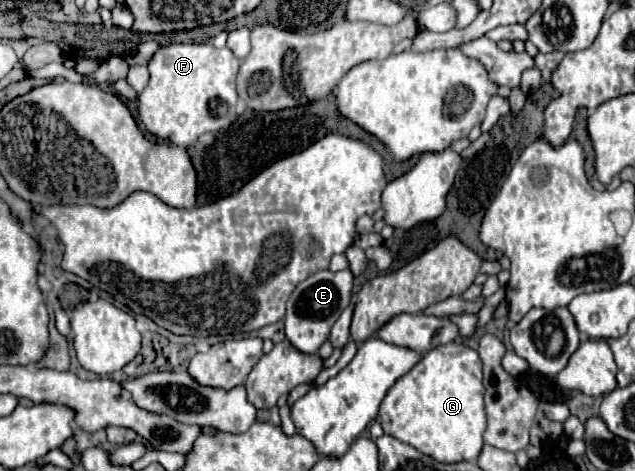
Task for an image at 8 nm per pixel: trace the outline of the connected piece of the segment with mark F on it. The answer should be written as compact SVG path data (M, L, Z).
M171 44L171 46L159 48L147 62L147 68L151 78L147 88L139 94L139 118L145 124L145 130L149 134L167 138L177 146L193 146L197 144L201 134L229 128L231 122L237 118L235 76L239 70L239 60L229 48L219 50L211 44Z

